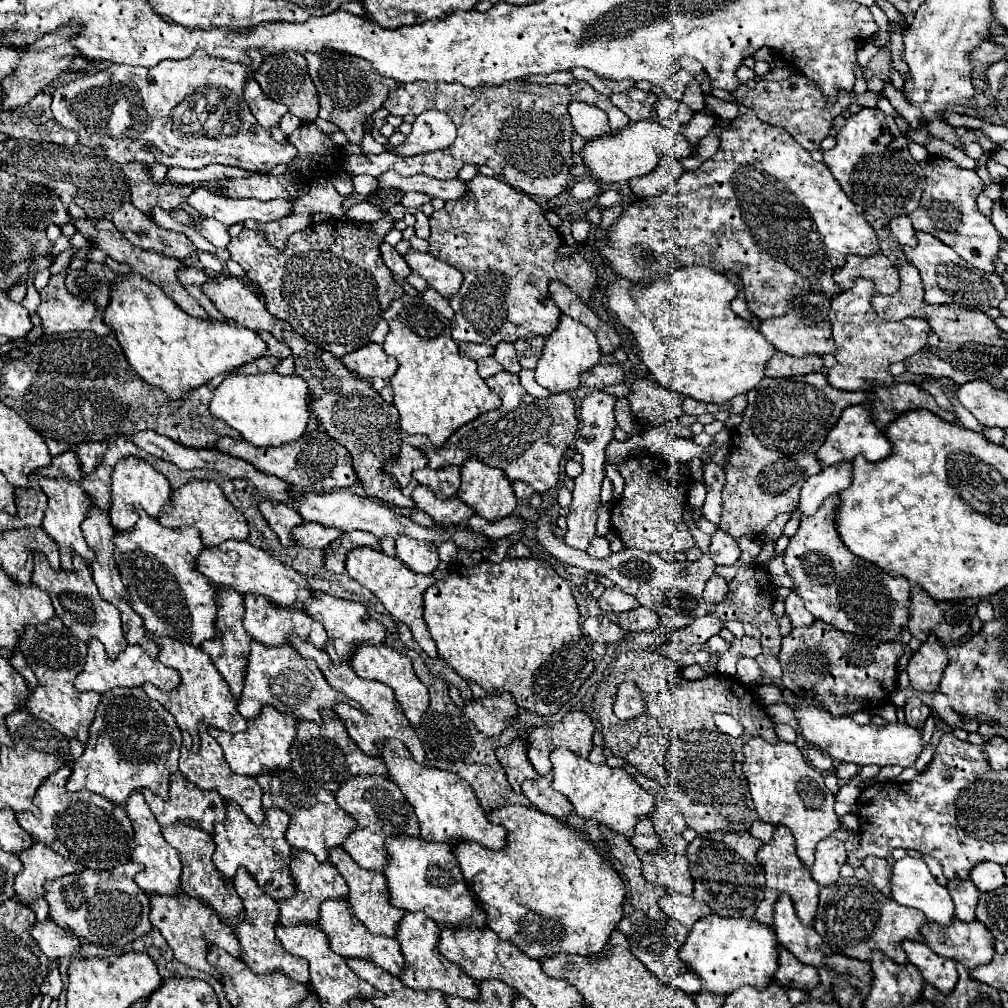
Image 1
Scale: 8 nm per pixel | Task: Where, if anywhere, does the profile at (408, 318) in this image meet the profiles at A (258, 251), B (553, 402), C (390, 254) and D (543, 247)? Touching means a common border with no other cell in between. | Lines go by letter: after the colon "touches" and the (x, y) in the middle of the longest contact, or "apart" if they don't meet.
A: touches (385, 319)
B: touches (479, 414)
C: apart
D: touches (451, 334)

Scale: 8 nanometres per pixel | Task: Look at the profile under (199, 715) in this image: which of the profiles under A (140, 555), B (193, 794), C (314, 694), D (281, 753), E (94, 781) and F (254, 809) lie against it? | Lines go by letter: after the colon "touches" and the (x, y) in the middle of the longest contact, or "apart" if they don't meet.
A: touches (173, 639)
B: apart
C: touches (239, 712)
D: touches (226, 731)
E: touches (164, 708)
F: touches (198, 734)

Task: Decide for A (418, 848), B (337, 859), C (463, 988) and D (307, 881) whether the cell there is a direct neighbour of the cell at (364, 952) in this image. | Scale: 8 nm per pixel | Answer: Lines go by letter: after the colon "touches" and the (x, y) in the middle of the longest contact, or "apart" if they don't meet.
A: apart
B: touches (363, 923)
C: touches (402, 954)
D: touches (323, 902)

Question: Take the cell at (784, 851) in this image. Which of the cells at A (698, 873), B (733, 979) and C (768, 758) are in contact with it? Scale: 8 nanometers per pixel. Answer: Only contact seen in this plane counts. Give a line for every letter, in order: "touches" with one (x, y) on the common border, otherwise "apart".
A: touches (765, 880)
B: touches (762, 923)
C: touches (794, 844)

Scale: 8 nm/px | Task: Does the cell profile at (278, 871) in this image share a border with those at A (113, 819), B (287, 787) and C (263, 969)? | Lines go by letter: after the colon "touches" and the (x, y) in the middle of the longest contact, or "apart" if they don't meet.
A: apart
B: touches (287, 826)
C: touches (256, 882)

